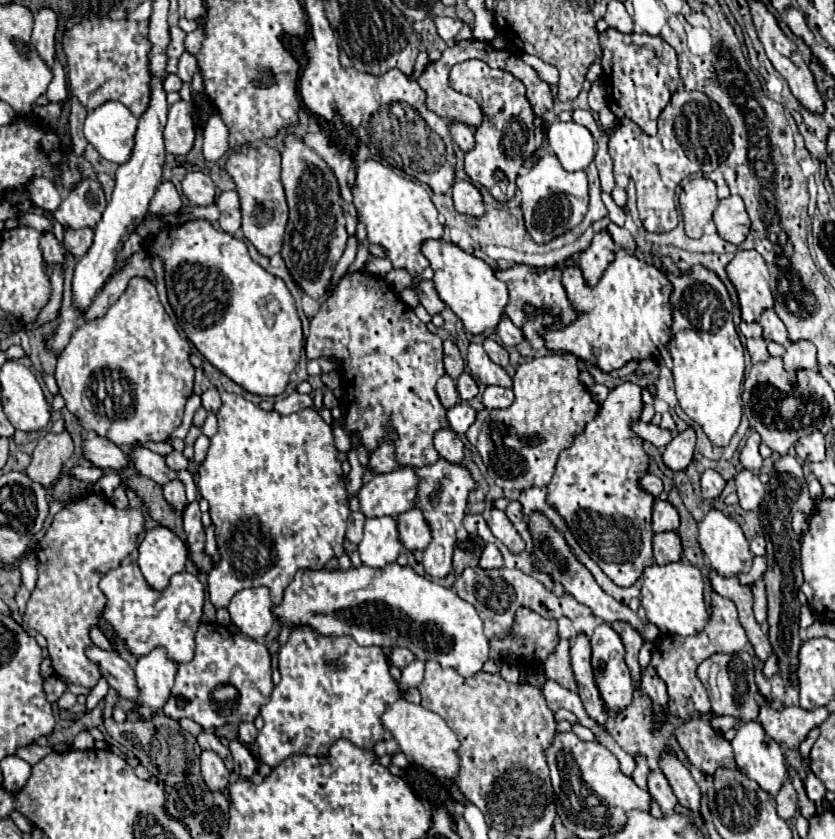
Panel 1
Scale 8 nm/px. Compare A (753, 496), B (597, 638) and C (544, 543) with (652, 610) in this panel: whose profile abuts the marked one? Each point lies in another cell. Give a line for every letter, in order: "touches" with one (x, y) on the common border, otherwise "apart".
A: apart
B: apart
C: touches (656, 626)

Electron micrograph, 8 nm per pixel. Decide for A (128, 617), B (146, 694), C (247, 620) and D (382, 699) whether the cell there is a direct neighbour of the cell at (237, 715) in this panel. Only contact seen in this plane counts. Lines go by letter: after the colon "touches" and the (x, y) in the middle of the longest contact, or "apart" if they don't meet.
A: touches (194, 646)
B: touches (170, 689)
C: touches (248, 637)
D: touches (266, 701)

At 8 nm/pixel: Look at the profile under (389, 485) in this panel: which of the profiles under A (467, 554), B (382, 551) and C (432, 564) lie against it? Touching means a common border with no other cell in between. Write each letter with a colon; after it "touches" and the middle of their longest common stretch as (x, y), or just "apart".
A: apart
B: touches (381, 516)
C: touches (418, 487)

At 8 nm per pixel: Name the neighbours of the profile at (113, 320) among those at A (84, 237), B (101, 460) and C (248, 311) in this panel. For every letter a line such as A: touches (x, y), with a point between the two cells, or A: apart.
A: apart
B: touches (107, 439)
C: touches (184, 335)

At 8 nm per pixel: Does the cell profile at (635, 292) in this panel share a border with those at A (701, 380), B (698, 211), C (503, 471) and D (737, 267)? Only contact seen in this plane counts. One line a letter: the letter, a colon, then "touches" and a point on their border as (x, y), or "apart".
A: touches (672, 310)
B: apart
C: touches (567, 353)
D: apart

